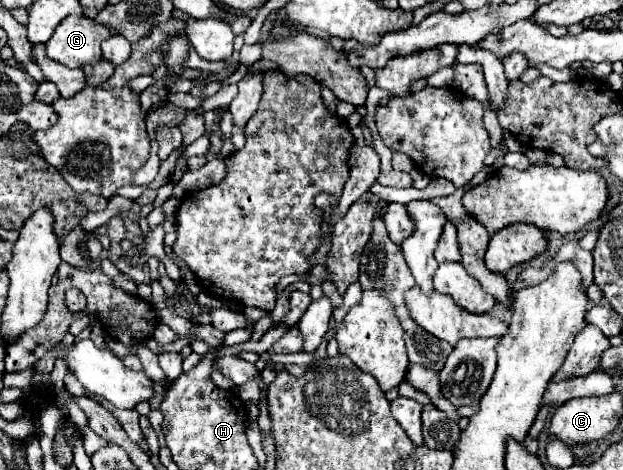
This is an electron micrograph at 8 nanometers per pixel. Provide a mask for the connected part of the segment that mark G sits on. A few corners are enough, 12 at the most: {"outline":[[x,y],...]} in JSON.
{"outline":[[68,16],[46,42],[48,58],[94,66],[110,30]]}

